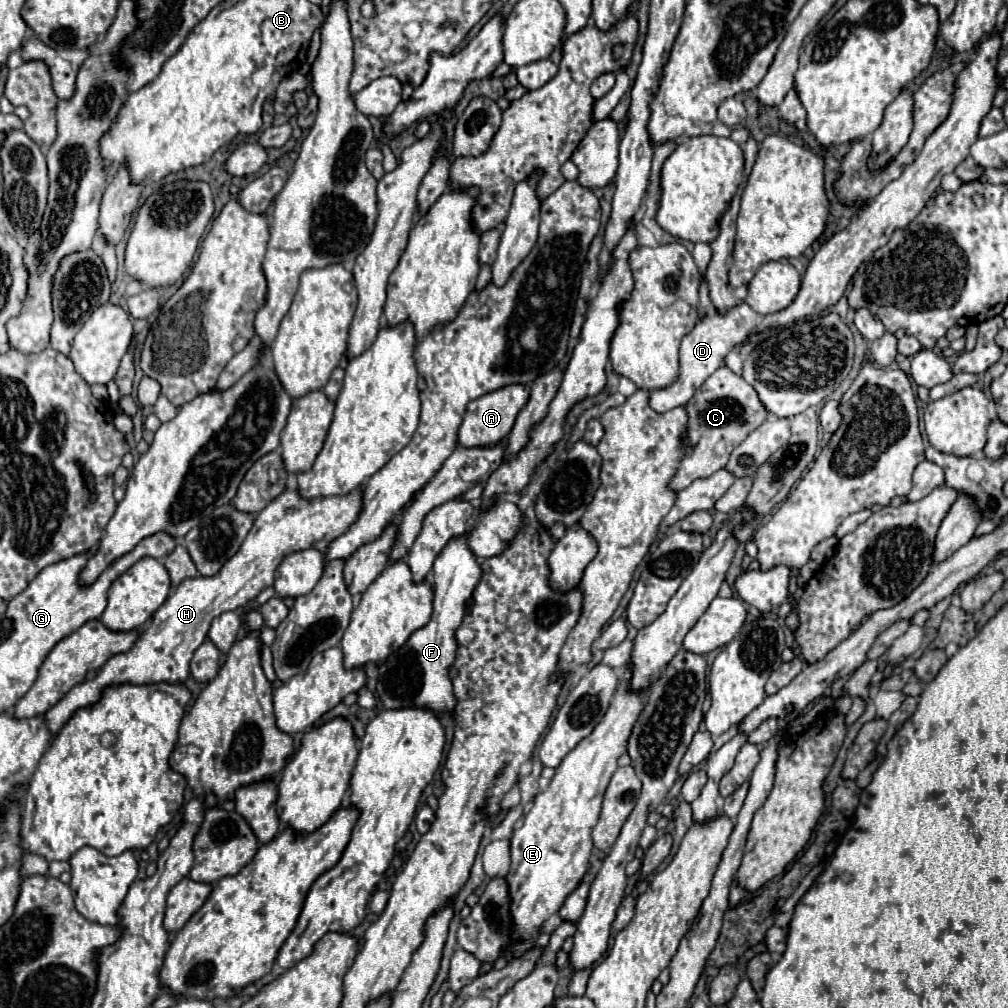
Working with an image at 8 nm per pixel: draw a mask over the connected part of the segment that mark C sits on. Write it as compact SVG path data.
M716 370L686 404L686 412L688 426L682 438L686 442L686 454L680 460L680 468L670 482L672 492L680 492L694 480L708 478L724 468L730 452L748 436L748 432L758 428L768 418L768 412L762 408L762 402L758 400L754 388L732 370Z

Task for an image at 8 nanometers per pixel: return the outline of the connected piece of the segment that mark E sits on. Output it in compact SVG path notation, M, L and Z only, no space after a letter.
M628 664L600 724L560 762L550 786L536 794L530 812L524 816L524 824L514 830L512 866L506 876L512 896L510 910L514 916L514 932L518 932L518 944L512 948L514 956L522 956L522 952L532 948L542 922L560 910L566 896L588 872L588 858L592 852L590 832L598 822L606 786L618 770L618 758L628 748L628 738L648 696L648 688L634 690L630 682L632 666Z

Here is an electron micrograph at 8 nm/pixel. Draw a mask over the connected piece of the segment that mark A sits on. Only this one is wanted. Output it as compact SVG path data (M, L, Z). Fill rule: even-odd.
M512 384L512 386L500 388L498 392L490 392L486 396L480 396L480 398L472 400L466 408L464 422L458 430L458 444L466 446L466 448L488 448L488 446L500 444L500 440L510 434L510 430L516 422L516 416L524 408L528 398L530 398L528 386Z

